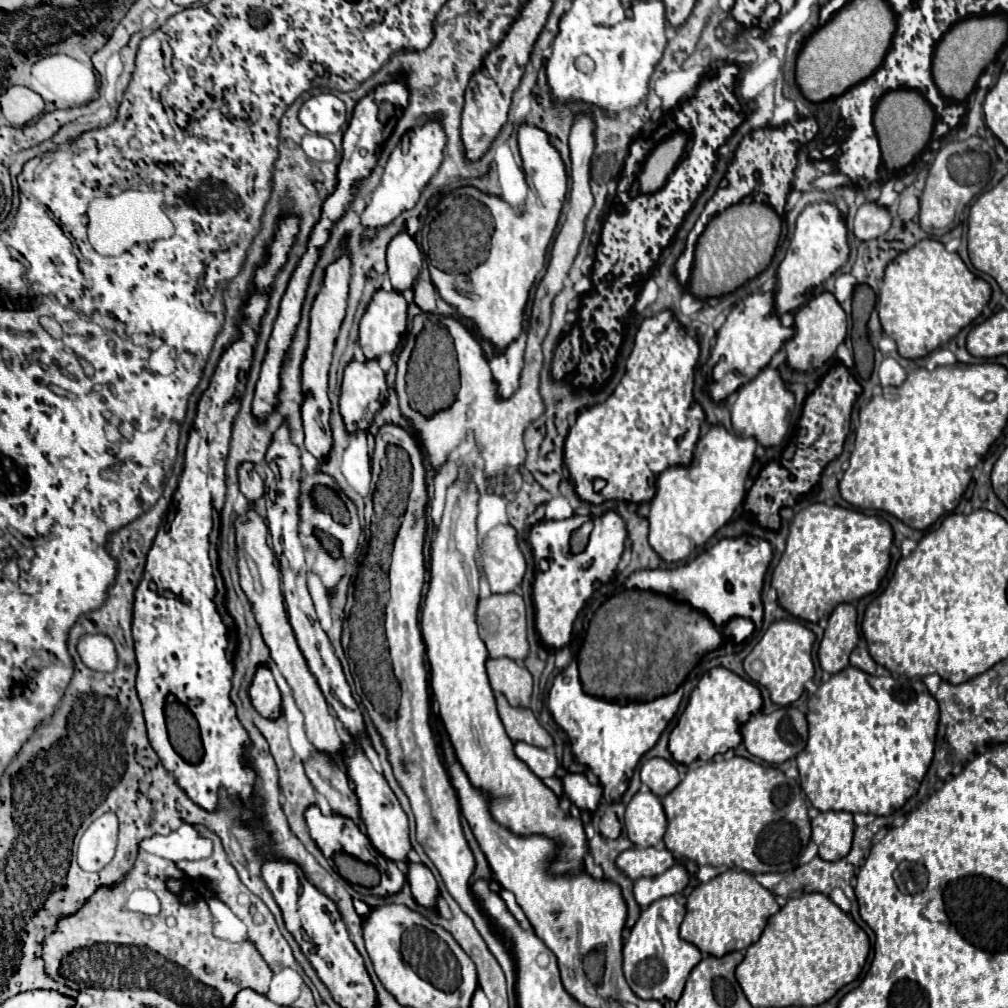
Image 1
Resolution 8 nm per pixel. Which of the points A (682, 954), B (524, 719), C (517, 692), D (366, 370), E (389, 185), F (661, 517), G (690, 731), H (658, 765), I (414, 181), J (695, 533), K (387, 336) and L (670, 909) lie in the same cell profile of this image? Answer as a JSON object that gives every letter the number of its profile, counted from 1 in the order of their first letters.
{"A":1,"B":2,"C":3,"D":4,"E":5,"F":6,"G":7,"H":8,"I":5,"J":6,"K":9,"L":1}

